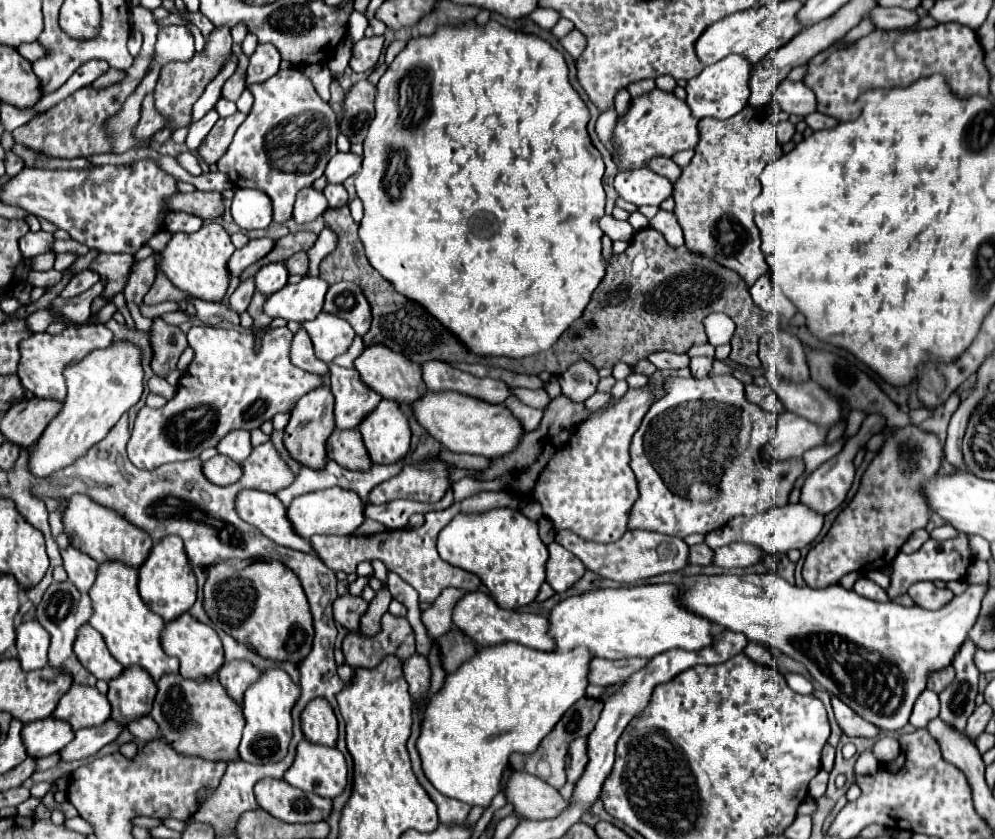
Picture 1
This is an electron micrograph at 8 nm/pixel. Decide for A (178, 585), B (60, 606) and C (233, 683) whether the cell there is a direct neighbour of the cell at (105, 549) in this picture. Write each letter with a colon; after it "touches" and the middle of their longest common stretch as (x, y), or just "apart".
A: touches (146, 556)
B: apart
C: apart

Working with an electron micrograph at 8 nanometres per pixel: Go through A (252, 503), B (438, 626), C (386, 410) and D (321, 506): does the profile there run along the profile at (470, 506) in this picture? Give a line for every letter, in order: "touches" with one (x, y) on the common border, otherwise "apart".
A: touches (312, 546)
B: touches (450, 586)
C: apart
D: touches (332, 534)

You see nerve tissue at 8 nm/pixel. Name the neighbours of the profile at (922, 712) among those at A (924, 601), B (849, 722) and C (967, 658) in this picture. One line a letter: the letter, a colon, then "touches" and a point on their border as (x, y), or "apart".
A: apart
B: apart
C: touches (940, 705)

